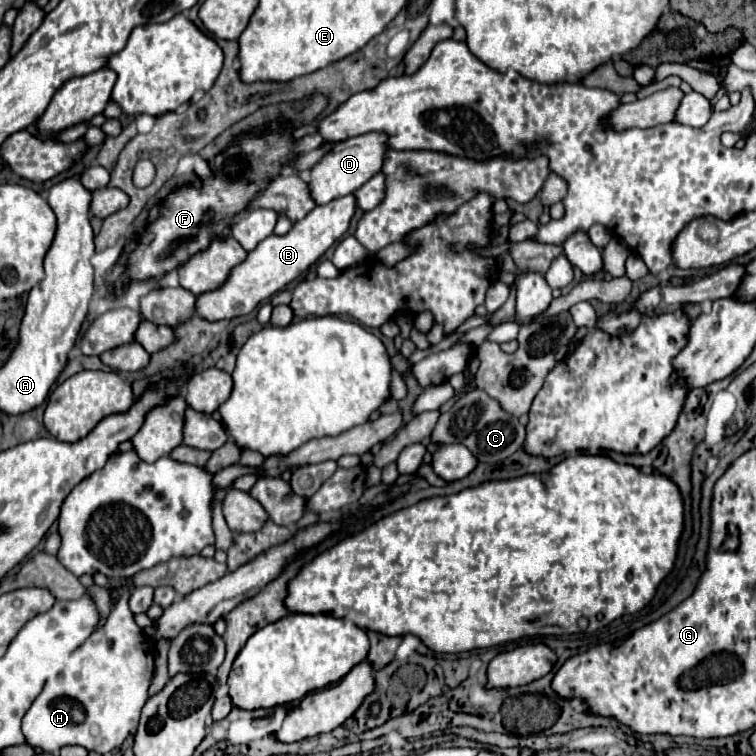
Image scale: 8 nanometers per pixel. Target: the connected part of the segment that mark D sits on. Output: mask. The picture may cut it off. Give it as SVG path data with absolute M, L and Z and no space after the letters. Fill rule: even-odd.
M359 135L353 139L345 139L341 143L335 143L321 159L319 163L313 165L309 171L309 195L315 201L315 205L327 205L333 199L351 195L357 187L367 183L375 173L381 171L383 163L383 153L385 153L385 143L381 143L381 135Z

